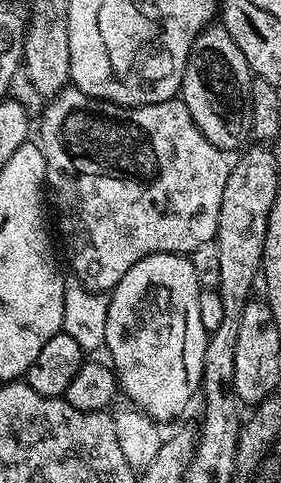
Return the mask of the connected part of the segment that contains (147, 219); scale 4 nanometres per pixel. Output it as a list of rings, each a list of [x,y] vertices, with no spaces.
[[[74,84],[68,85],[66,89],[60,91],[56,96],[52,97],[48,101],[47,107],[43,110],[43,119],[37,122],[37,134],[39,130],[38,141],[41,143],[43,148],[43,155],[47,161],[48,173],[46,185],[49,187],[49,198],[55,201],[55,218],[59,221],[59,234],[57,230],[57,238],[63,241],[63,250],[67,253],[67,262],[71,265],[71,270],[76,274],[78,285],[85,286],[89,290],[96,292],[110,292],[114,290],[117,283],[121,280],[121,276],[125,276],[125,272],[129,272],[129,268],[133,268],[133,264],[137,264],[137,260],[141,260],[145,256],[150,254],[186,254],[190,255],[192,250],[196,250],[201,244],[212,241],[215,233],[217,232],[217,216],[221,212],[221,194],[225,192],[225,180],[229,176],[231,166],[229,161],[227,162],[228,155],[224,151],[219,150],[213,144],[209,144],[209,140],[205,140],[205,136],[201,132],[201,128],[197,128],[197,124],[193,120],[193,116],[189,116],[189,108],[181,101],[178,97],[173,97],[168,102],[158,102],[157,104],[149,104],[148,106],[118,106],[112,102],[106,102],[100,98],[94,98],[89,96],[85,92],[78,90]]]

